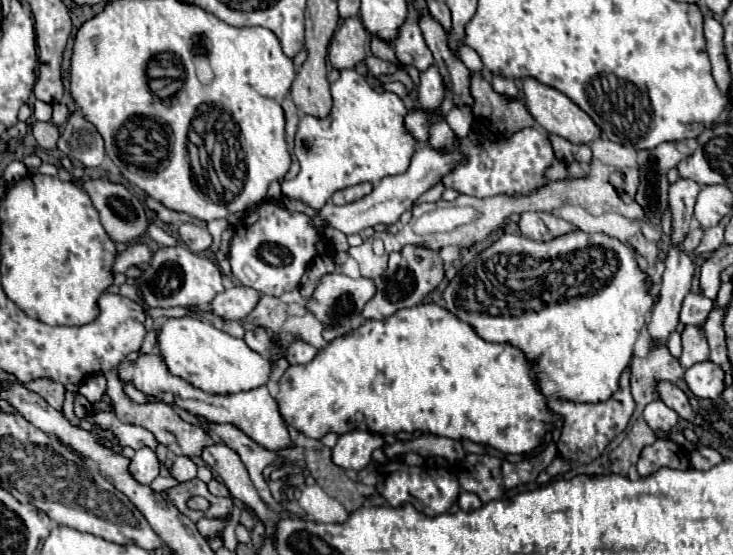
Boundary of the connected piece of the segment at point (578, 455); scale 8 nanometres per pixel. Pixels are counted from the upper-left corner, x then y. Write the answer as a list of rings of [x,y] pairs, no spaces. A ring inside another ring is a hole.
[[[629,368],[621,374],[621,384],[619,384],[617,394],[605,402],[583,404],[583,402],[559,400],[559,398],[551,400],[549,410],[563,416],[563,422],[565,422],[561,430],[561,438],[559,438],[559,456],[577,464],[593,462],[605,450],[605,446],[627,428],[633,408],[635,404],[633,404],[631,390],[629,390]]]

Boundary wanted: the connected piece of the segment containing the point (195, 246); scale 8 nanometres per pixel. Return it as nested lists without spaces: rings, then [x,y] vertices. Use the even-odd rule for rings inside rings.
[[[181,224],[179,226],[179,236],[187,244],[187,248],[195,254],[209,250],[209,246],[213,242],[209,230],[203,228],[203,226],[197,226],[197,224]]]

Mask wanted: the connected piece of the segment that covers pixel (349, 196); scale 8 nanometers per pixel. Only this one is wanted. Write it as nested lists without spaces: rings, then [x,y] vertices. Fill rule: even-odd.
[[[363,182],[363,184],[357,184],[357,186],[349,186],[349,188],[343,188],[343,190],[337,190],[333,194],[333,204],[341,206],[341,204],[349,204],[349,202],[355,202],[359,198],[363,198],[365,194],[369,194],[373,190],[373,186],[369,182]]]

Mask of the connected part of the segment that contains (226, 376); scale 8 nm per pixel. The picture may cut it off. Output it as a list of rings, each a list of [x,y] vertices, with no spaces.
[[[193,316],[169,318],[159,330],[161,356],[171,374],[213,394],[235,394],[265,386],[271,376],[271,360],[253,352],[243,338],[233,338]]]

